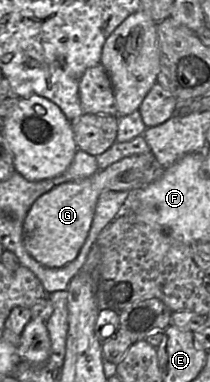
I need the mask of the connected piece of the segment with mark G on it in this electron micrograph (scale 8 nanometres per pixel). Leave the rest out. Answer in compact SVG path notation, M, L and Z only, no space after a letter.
M152 152L125 157L91 177L62 183L39 197L24 221L26 250L36 261L49 268L60 268L73 261L85 243L101 193L105 190L133 191L146 186L144 178L155 160Z

